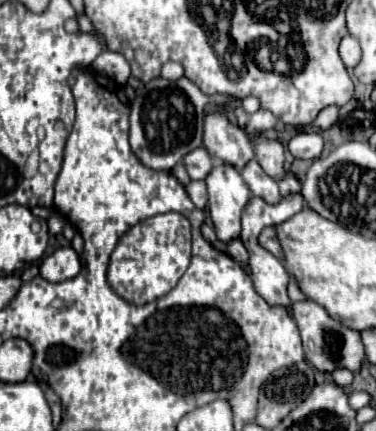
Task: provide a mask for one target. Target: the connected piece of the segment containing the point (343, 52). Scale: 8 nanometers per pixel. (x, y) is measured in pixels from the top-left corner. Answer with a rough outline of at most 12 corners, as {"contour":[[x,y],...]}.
{"contour":[[350,35],[340,41],[338,53],[348,71],[360,61],[360,45]]}

